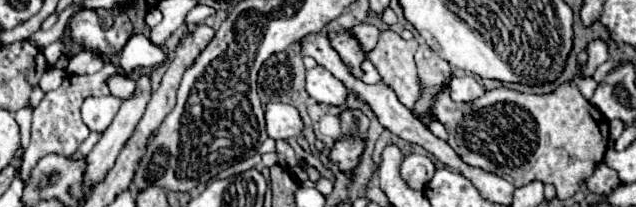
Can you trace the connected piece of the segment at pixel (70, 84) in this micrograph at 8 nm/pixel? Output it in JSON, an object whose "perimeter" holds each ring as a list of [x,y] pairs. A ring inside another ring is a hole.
{"perimeter":[[[109,65],[105,71],[99,71],[95,75],[69,75],[63,79],[63,85],[55,91],[45,93],[45,97],[41,99],[41,103],[35,107],[33,111],[33,127],[31,127],[31,143],[25,151],[25,159],[23,159],[23,167],[21,167],[21,177],[23,181],[27,181],[27,175],[31,173],[31,167],[35,167],[35,163],[49,153],[59,153],[59,155],[73,155],[77,151],[77,147],[89,137],[89,127],[81,121],[81,103],[87,97],[101,97],[101,95],[109,95],[109,87],[107,87],[107,79],[111,75],[115,75],[117,69],[113,65]]]}

